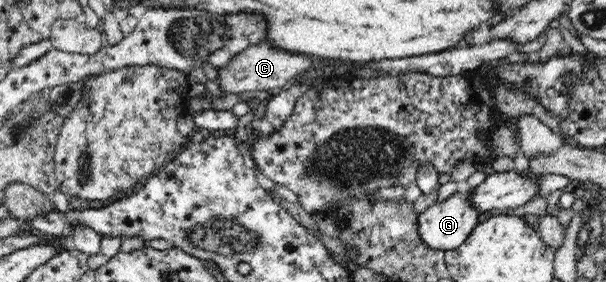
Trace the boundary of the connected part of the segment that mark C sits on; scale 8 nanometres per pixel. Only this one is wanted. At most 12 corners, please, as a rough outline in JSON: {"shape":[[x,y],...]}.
{"shape":[[269,42],[238,53],[214,79],[223,91],[276,92],[313,56]]}

